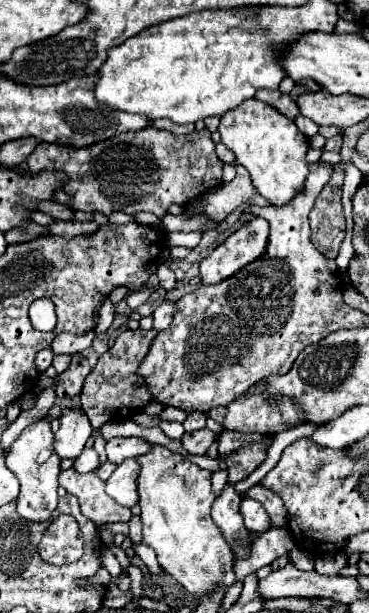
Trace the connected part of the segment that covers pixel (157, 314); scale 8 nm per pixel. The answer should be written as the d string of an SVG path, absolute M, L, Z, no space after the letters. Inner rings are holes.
M164 301L162 305L156 307L154 311L154 331L164 331L170 327L170 321L172 321L172 313L174 313L174 303L172 301Z

